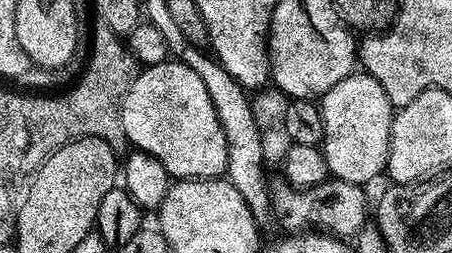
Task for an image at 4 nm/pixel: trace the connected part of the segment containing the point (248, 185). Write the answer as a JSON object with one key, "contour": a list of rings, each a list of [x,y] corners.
{"contour":[[[187,45],[184,53],[178,59],[191,67],[196,75],[204,82],[204,87],[211,96],[212,105],[224,130],[226,171],[228,181],[240,192],[241,198],[249,205],[255,220],[262,221],[270,213],[270,195],[268,192],[268,179],[264,177],[266,168],[263,151],[260,144],[260,131],[257,130],[256,119],[253,118],[251,98],[247,90],[233,78],[225,68],[203,48]]]}

